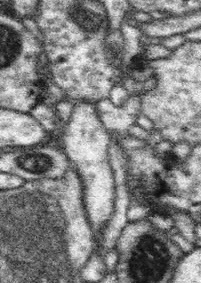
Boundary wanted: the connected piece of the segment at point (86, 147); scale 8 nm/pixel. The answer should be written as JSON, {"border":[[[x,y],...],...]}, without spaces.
{"border":[[[73,99],[73,112],[69,117],[63,131],[63,149],[69,161],[79,173],[83,183],[83,198],[88,220],[95,231],[106,224],[114,208],[115,181],[112,175],[112,168],[108,164],[108,147],[110,135],[104,127],[96,110],[96,103],[89,101],[78,101]]]}

